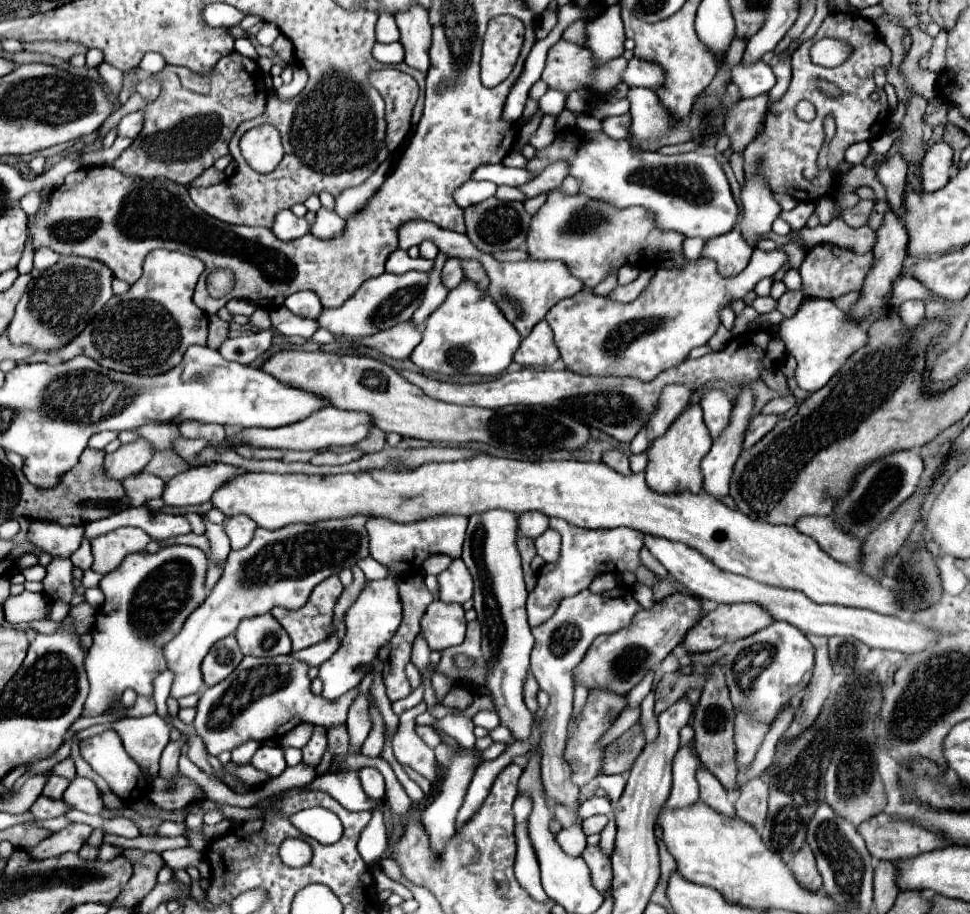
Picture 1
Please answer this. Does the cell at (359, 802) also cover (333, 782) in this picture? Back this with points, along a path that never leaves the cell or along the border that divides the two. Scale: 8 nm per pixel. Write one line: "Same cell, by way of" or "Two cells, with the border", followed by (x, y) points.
Same cell, by way of (346, 792)

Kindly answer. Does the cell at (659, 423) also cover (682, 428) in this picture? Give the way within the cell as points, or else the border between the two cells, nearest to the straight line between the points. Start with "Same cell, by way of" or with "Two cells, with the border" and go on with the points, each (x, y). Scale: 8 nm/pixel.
Two cells, with the border (646, 453), (660, 436), (665, 435), (667, 429), (689, 406)

